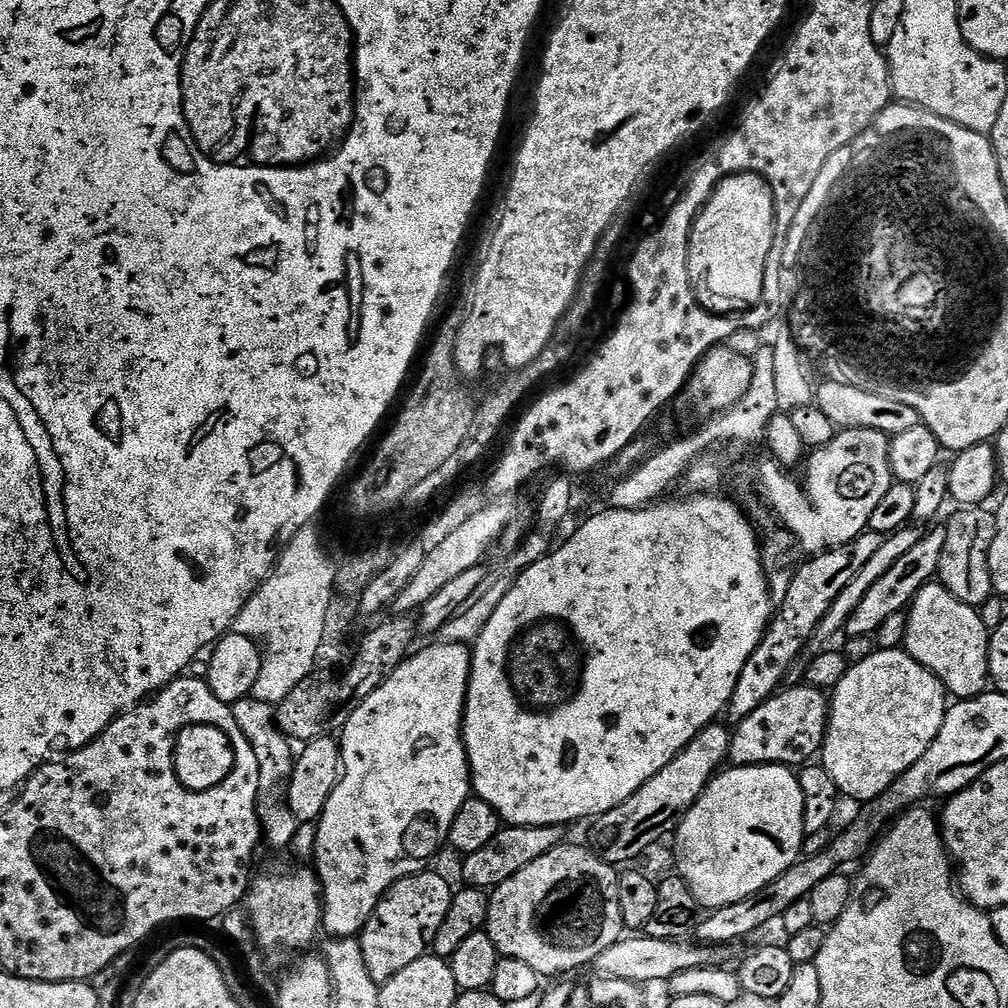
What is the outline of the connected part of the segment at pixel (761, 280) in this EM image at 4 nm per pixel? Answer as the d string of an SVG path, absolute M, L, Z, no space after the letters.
M737 172L724 177L692 223L688 239L688 276L694 282L703 282L712 294L736 296L741 302L757 301L757 297L764 295L766 258L770 246L774 246L775 225L776 203L772 201L772 186L763 176L755 172Z

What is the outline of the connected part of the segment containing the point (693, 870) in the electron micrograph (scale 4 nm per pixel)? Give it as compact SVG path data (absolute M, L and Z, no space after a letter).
M755 764L749 768L729 767L713 776L708 787L698 798L694 807L684 815L679 828L674 833L674 851L676 853L676 867L678 874L688 883L688 888L694 894L694 898L699 902L701 909L715 910L725 908L734 902L742 902L742 898L750 898L750 894L758 894L758 890L765 888L774 878L778 878L786 871L790 865L801 859L804 842L804 799L802 798L802 786L800 777L789 765L786 764Z

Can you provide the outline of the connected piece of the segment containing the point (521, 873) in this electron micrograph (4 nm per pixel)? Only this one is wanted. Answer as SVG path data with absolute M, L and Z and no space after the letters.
M561 842L557 848L542 854L530 866L518 870L506 882L491 889L488 901L486 931L501 957L518 958L526 962L541 978L560 976L572 972L583 964L591 965L626 932L622 918L622 906L618 902L620 872L597 856L591 847L579 848L576 844Z

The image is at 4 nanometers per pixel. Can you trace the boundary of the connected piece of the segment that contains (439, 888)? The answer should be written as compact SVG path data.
M425 870L398 881L380 899L379 906L368 919L368 925L359 933L366 970L379 986L394 978L394 974L406 970L406 966L431 949L432 940L438 934L438 926L442 926L442 918L446 918L446 910L450 910L454 888L432 871Z

